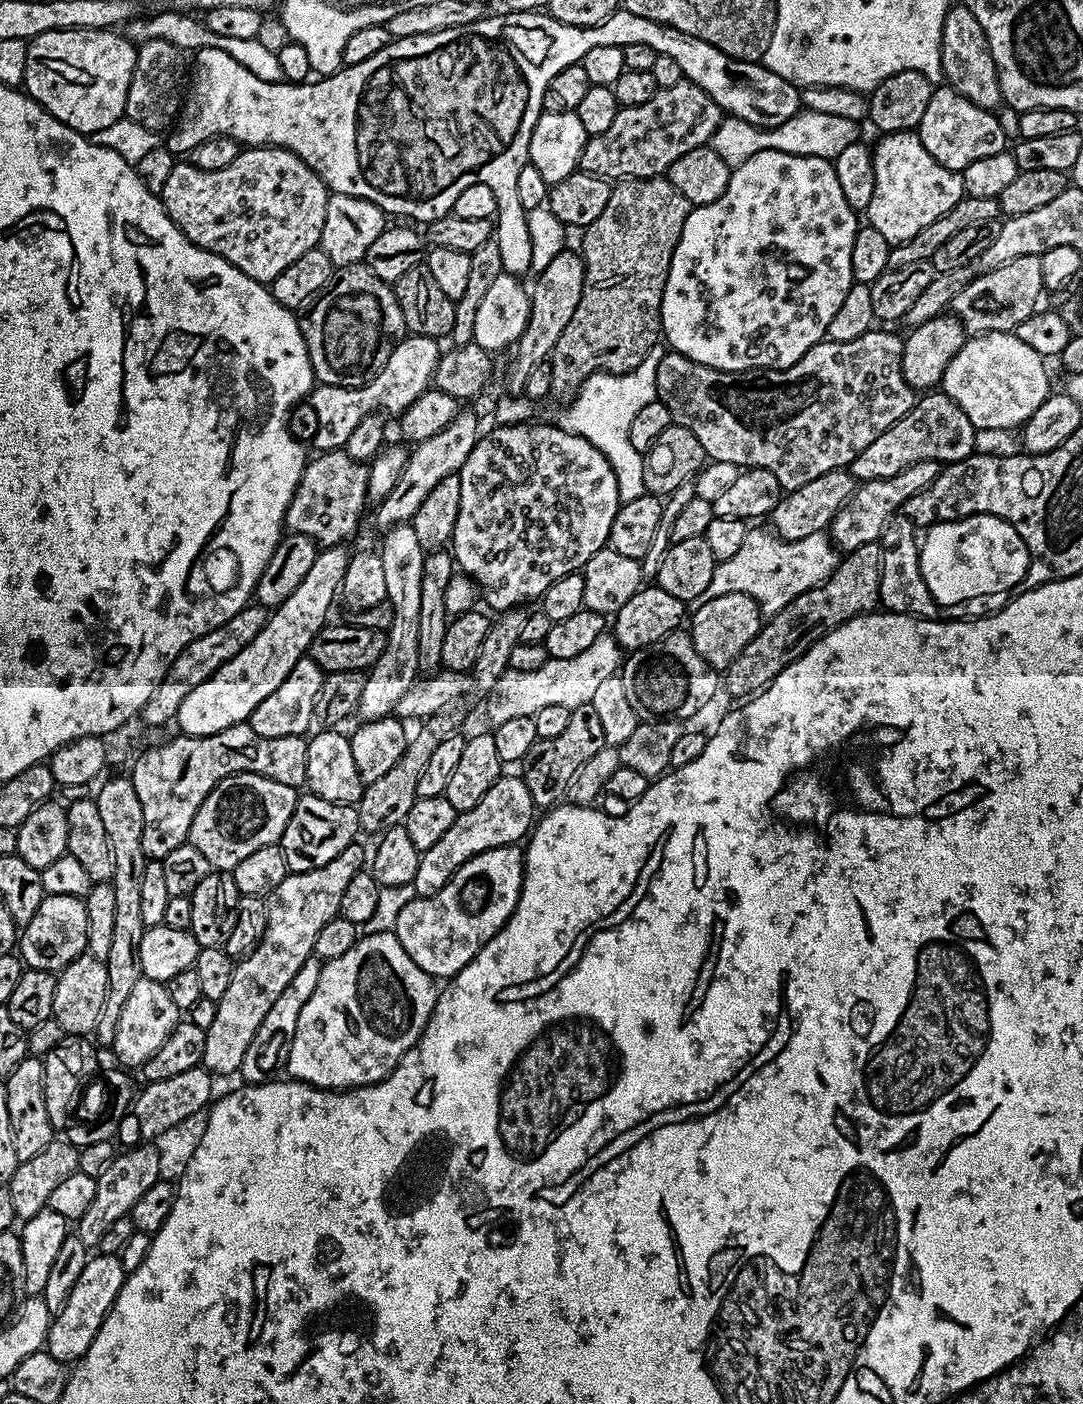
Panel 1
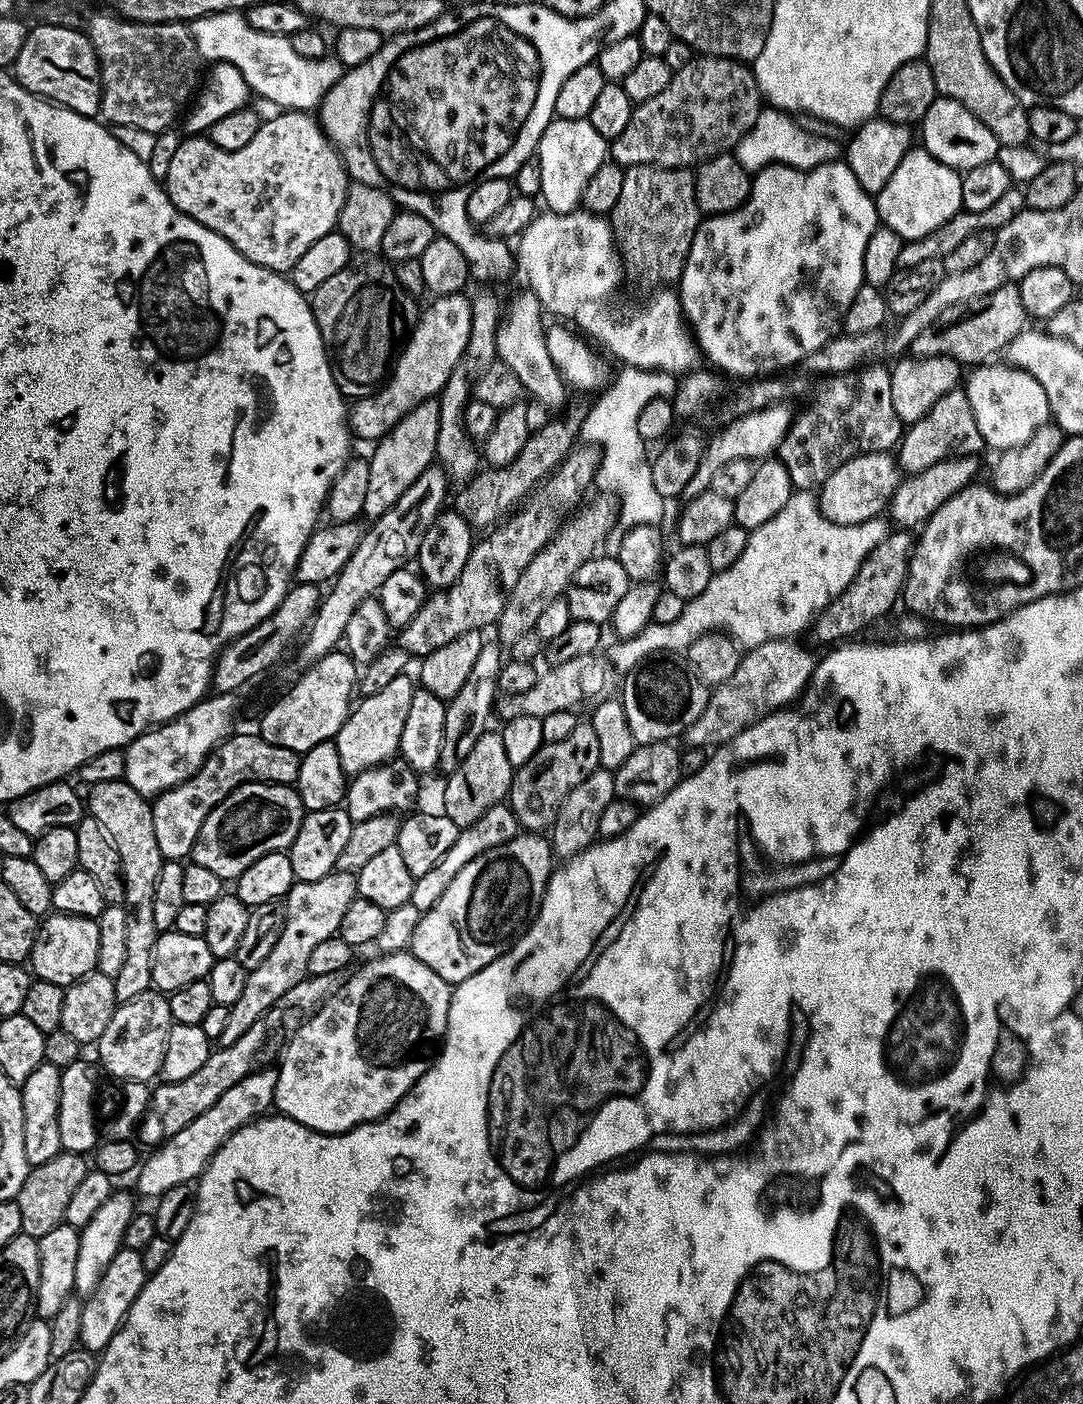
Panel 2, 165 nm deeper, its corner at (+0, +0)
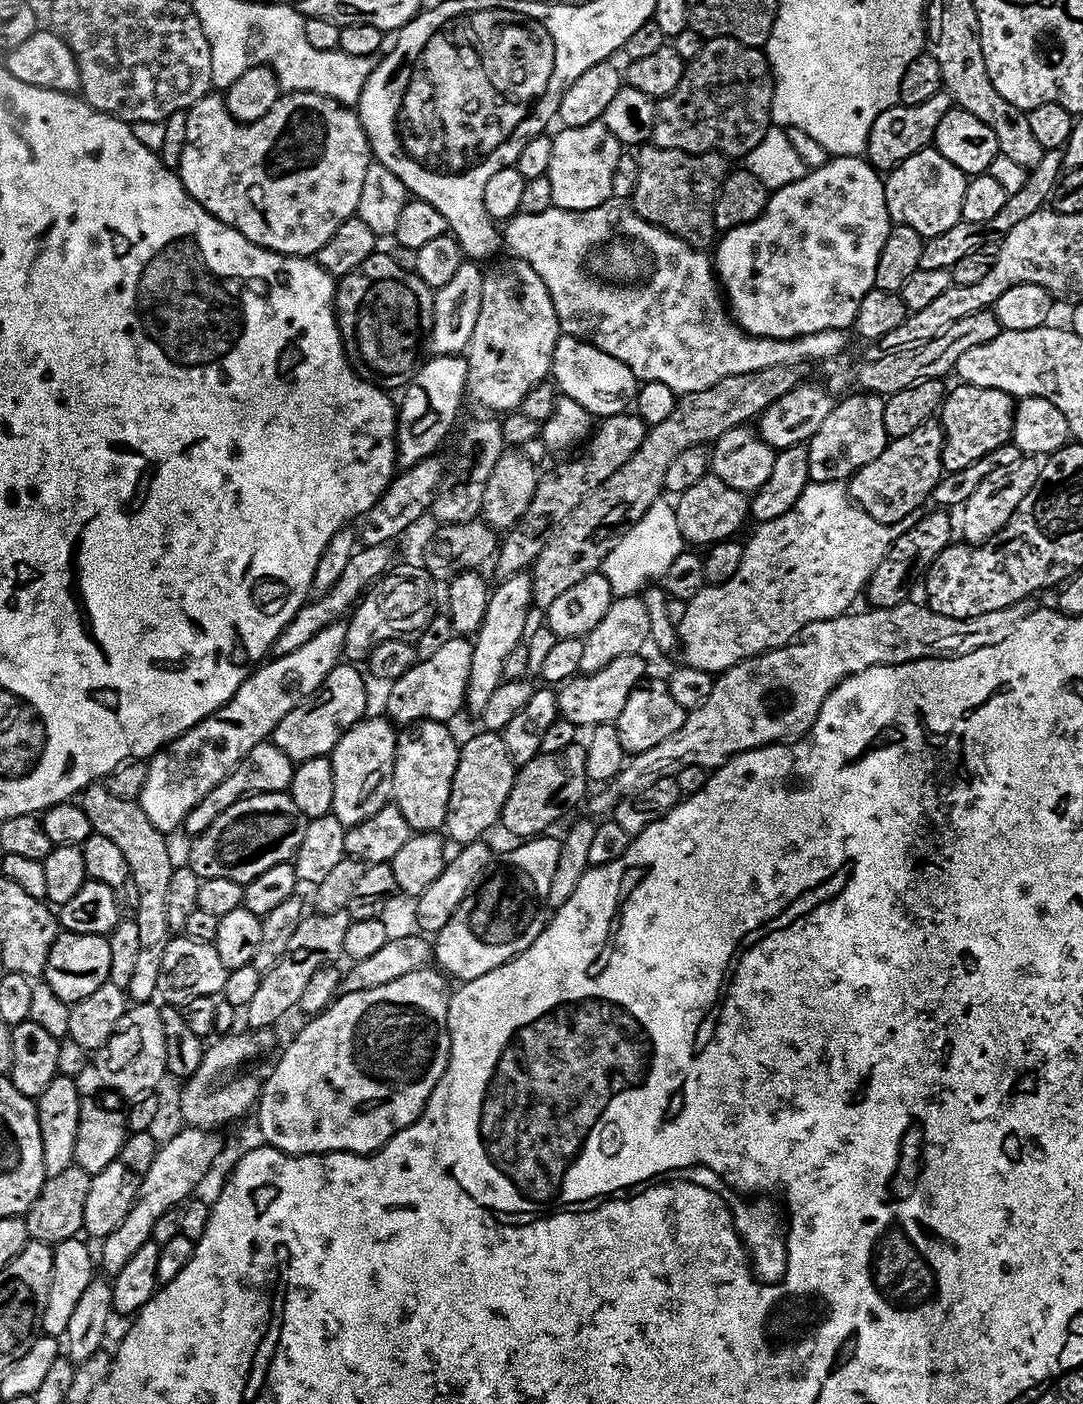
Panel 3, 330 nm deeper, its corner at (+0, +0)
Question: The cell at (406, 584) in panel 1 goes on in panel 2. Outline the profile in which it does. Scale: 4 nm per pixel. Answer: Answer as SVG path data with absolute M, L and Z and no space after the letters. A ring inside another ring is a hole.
M405 674L394 678L394 682L382 686L378 694L363 697L349 711L346 722L334 738L345 774L355 774L385 764L399 753L402 726L406 723L406 713L410 710L410 698L414 691L414 680L410 677L411 675Z

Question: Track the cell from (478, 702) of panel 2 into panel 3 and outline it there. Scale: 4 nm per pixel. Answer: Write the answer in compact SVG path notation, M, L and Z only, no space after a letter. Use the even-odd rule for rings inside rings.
M527 571L515 572L512 576L503 577L499 583L497 588L495 585L491 589L486 614L472 640L470 682L466 686L464 699L467 711L472 711L472 714L479 714L486 706L486 701L490 699L490 694L498 690L500 681L504 679L502 662L510 655L510 650L514 650L514 646L522 643L529 627L528 608L533 607L531 575Z

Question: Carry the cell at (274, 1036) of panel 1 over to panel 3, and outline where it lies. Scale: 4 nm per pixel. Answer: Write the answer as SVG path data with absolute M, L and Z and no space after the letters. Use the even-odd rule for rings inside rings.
M184 1126L169 1141L157 1147L154 1162L150 1162L150 1170L142 1174L135 1206L130 1210L130 1214L126 1214L126 1218L122 1218L122 1226L118 1226L118 1230L99 1241L98 1264L108 1271L109 1277L116 1276L118 1270L122 1270L126 1262L130 1262L130 1257L138 1251L138 1246L152 1238L158 1214L166 1214L166 1210L183 1205L184 1201L193 1195L195 1187L221 1148L222 1140L216 1137L216 1134L212 1130Z

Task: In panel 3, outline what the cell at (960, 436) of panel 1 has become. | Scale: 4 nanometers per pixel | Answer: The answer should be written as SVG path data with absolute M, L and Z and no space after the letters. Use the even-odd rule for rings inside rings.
M963 382L957 385L957 388L947 389L944 403L938 409L940 426L944 429L944 472L963 470L965 466L970 466L970 462L978 462L978 458L990 454L990 450L998 450L998 446L1007 444L1012 439L1012 421L1005 418L1010 412L1006 393L1002 390L989 392L982 386ZM960 396L966 403L972 404L974 415L993 416L996 420L960 420Z

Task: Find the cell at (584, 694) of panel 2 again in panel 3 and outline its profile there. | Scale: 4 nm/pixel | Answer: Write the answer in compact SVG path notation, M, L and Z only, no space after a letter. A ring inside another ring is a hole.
M631 652L622 654L622 658L614 658L602 670L577 674L559 685L556 692L556 706L559 715L577 726L595 726L611 724L622 714L626 706L626 698L645 679L643 655Z

